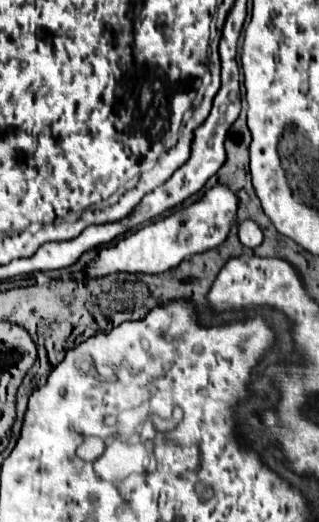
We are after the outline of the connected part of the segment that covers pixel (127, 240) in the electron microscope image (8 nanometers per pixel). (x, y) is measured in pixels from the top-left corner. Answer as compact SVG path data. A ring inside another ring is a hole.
M216 185L188 209L180 209L170 217L154 221L132 235L120 239L114 247L104 247L100 255L86 265L88 277L104 277L110 273L164 273L182 263L182 259L204 253L222 245L236 219L238 197L228 185Z

